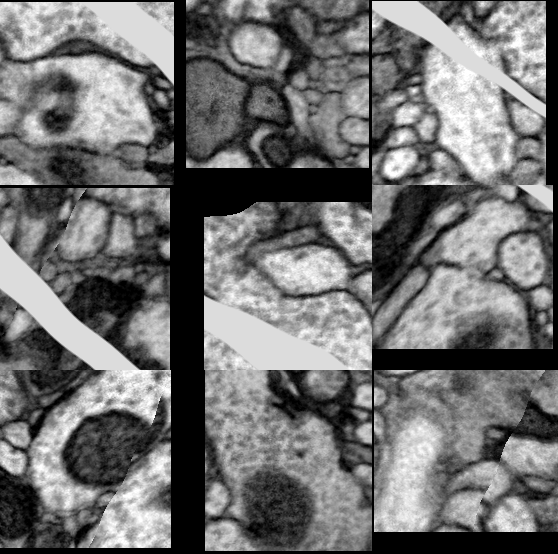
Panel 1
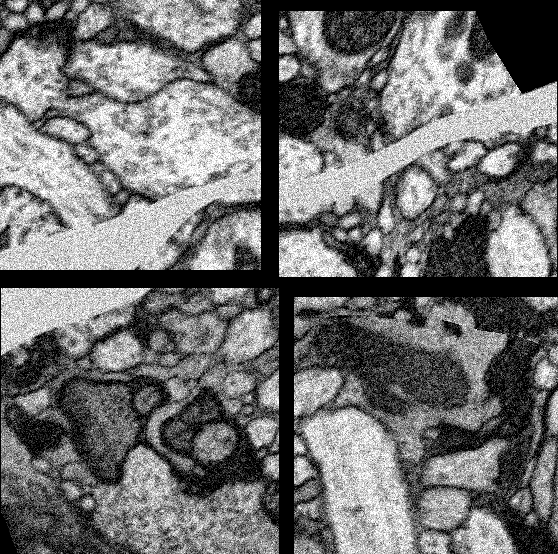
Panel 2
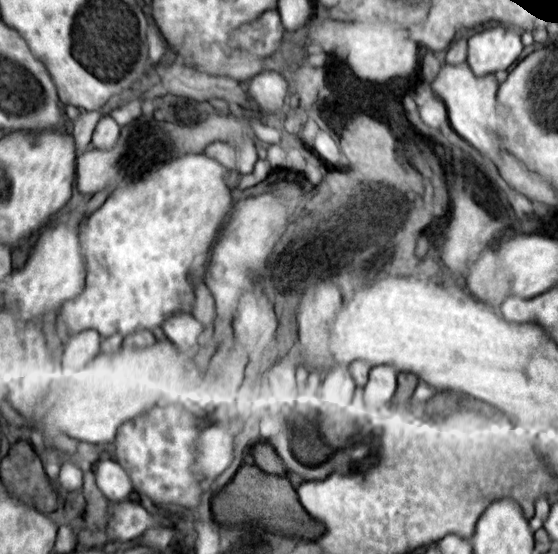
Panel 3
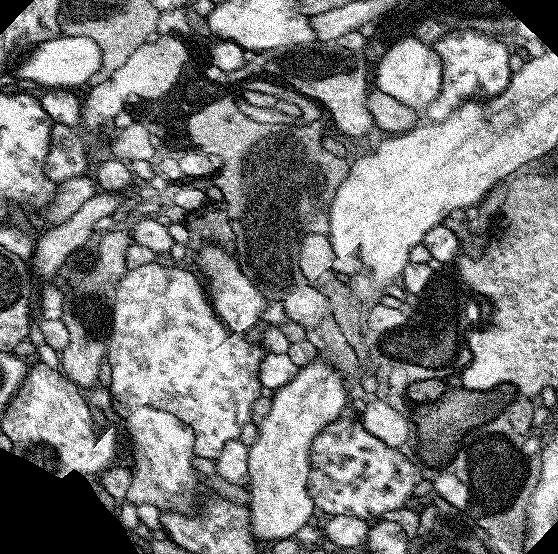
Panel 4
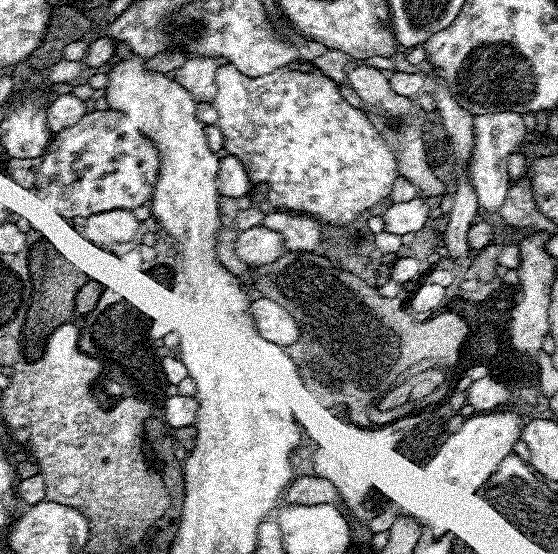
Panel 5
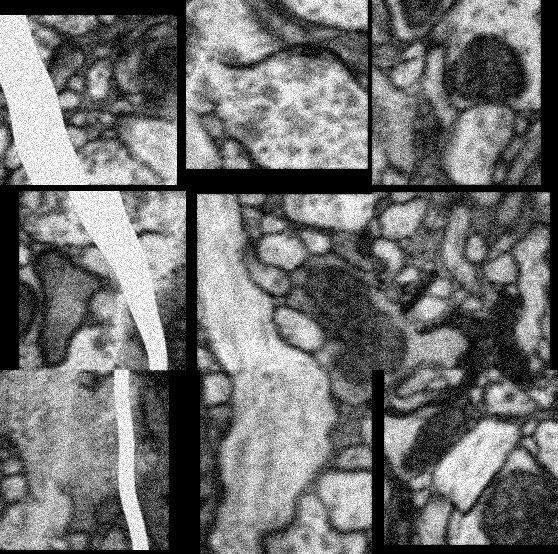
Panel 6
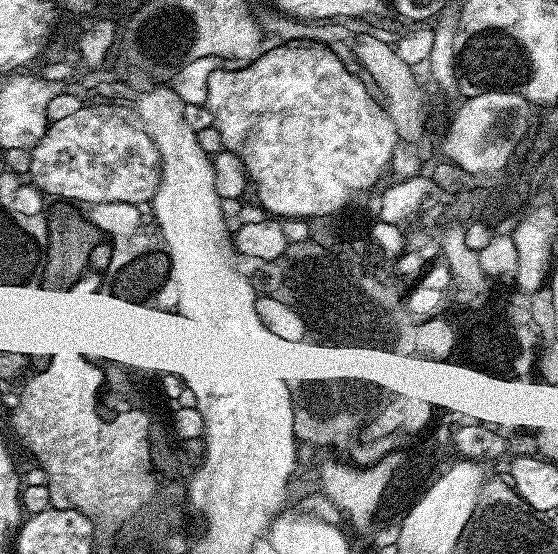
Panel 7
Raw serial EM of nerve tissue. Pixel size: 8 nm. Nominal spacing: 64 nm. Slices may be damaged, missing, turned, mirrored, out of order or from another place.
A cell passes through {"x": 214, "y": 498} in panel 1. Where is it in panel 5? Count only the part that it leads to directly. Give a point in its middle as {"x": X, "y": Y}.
{"x": 31, "y": 490}

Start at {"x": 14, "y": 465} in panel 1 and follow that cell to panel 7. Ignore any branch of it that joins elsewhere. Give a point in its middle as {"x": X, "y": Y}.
{"x": 413, "y": 48}

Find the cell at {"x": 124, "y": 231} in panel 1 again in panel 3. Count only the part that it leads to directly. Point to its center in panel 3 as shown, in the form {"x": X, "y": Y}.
{"x": 241, "y": 64}

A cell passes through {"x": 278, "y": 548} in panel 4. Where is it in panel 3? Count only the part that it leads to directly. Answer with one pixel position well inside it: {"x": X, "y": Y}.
{"x": 66, "y": 443}

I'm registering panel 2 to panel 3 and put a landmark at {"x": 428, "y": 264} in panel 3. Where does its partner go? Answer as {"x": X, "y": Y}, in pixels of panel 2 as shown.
{"x": 418, "y": 444}

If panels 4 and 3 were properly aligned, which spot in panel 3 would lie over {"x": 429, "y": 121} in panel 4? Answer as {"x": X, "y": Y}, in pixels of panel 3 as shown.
{"x": 496, "y": 308}

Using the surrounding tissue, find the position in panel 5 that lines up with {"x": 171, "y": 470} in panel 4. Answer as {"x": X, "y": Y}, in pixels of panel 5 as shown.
{"x": 236, "y": 31}

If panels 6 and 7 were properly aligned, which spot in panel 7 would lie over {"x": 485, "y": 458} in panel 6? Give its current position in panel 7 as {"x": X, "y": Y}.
{"x": 460, "y": 498}

